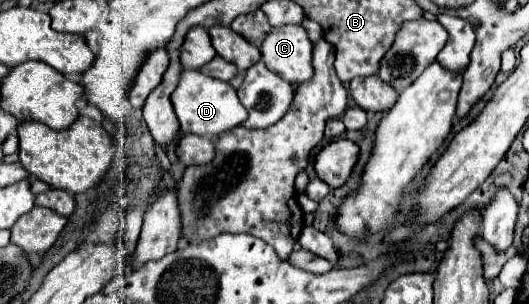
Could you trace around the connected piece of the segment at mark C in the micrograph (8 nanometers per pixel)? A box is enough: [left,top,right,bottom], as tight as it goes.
[260,25,312,85]

